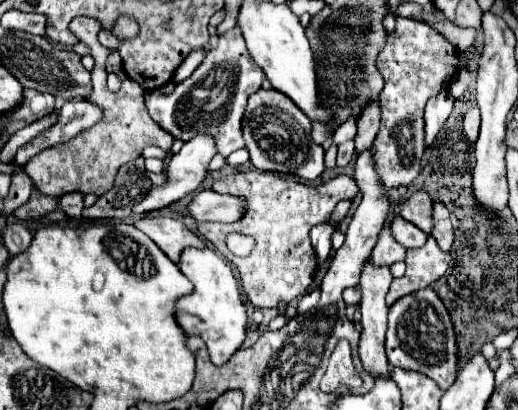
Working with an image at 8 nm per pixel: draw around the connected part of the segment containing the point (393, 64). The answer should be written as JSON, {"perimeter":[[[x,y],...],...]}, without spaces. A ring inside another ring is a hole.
{"perimeter":[[[397,16],[395,30],[387,34],[387,44],[377,54],[377,70],[385,80],[385,88],[379,94],[381,128],[371,146],[375,172],[387,190],[411,184],[419,174],[419,160],[425,150],[423,108],[429,98],[449,86],[457,64],[457,48],[443,34],[421,20]]]}

